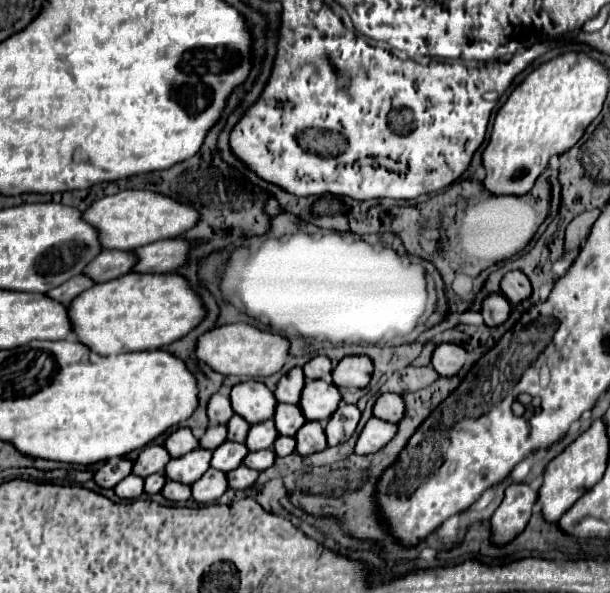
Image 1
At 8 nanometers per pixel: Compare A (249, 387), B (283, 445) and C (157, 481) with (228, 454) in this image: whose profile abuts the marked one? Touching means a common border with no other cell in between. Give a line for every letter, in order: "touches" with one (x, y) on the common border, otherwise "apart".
A: apart
B: apart
C: apart

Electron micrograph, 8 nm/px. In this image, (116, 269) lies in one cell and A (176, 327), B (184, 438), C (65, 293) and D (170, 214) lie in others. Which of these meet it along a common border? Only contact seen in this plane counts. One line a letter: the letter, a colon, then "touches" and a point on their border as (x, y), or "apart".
A: touches (114, 278)
B: apart
C: touches (90, 277)
D: touches (117, 249)

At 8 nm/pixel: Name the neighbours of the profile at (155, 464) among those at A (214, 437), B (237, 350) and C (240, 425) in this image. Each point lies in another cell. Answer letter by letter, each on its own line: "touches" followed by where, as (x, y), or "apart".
A: apart
B: apart
C: apart

